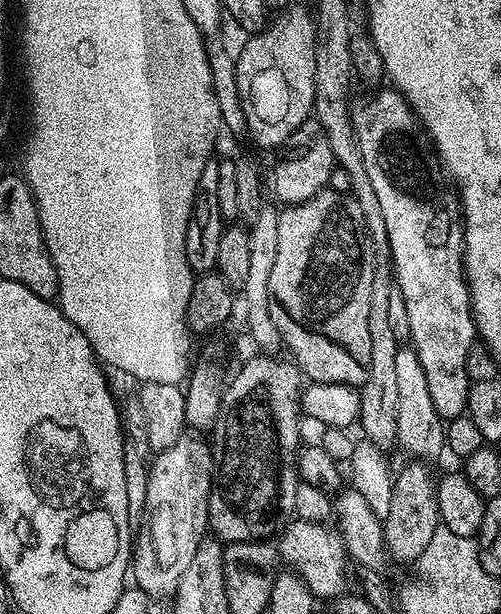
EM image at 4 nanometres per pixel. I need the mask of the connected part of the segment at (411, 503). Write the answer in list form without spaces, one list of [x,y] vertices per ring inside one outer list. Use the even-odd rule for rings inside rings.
[[[407,461],[403,468],[398,468],[394,476],[393,501],[383,520],[383,546],[386,554],[399,563],[414,564],[419,559],[433,533],[440,527],[439,510],[435,500],[436,480],[427,472],[428,464],[423,461]]]

